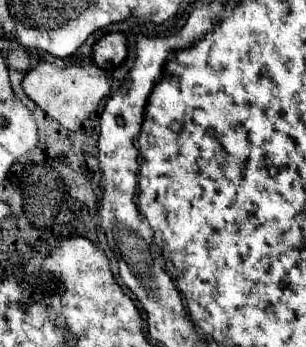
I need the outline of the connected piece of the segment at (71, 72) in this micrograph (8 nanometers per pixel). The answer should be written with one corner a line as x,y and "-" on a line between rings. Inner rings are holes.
40,61
24,75
22,89
40,109
44,109
52,119
56,119
64,129
76,129
84,119
90,117
90,113
98,109
100,101
110,95
110,77
104,69
96,67
94,63
56,67
54,63

